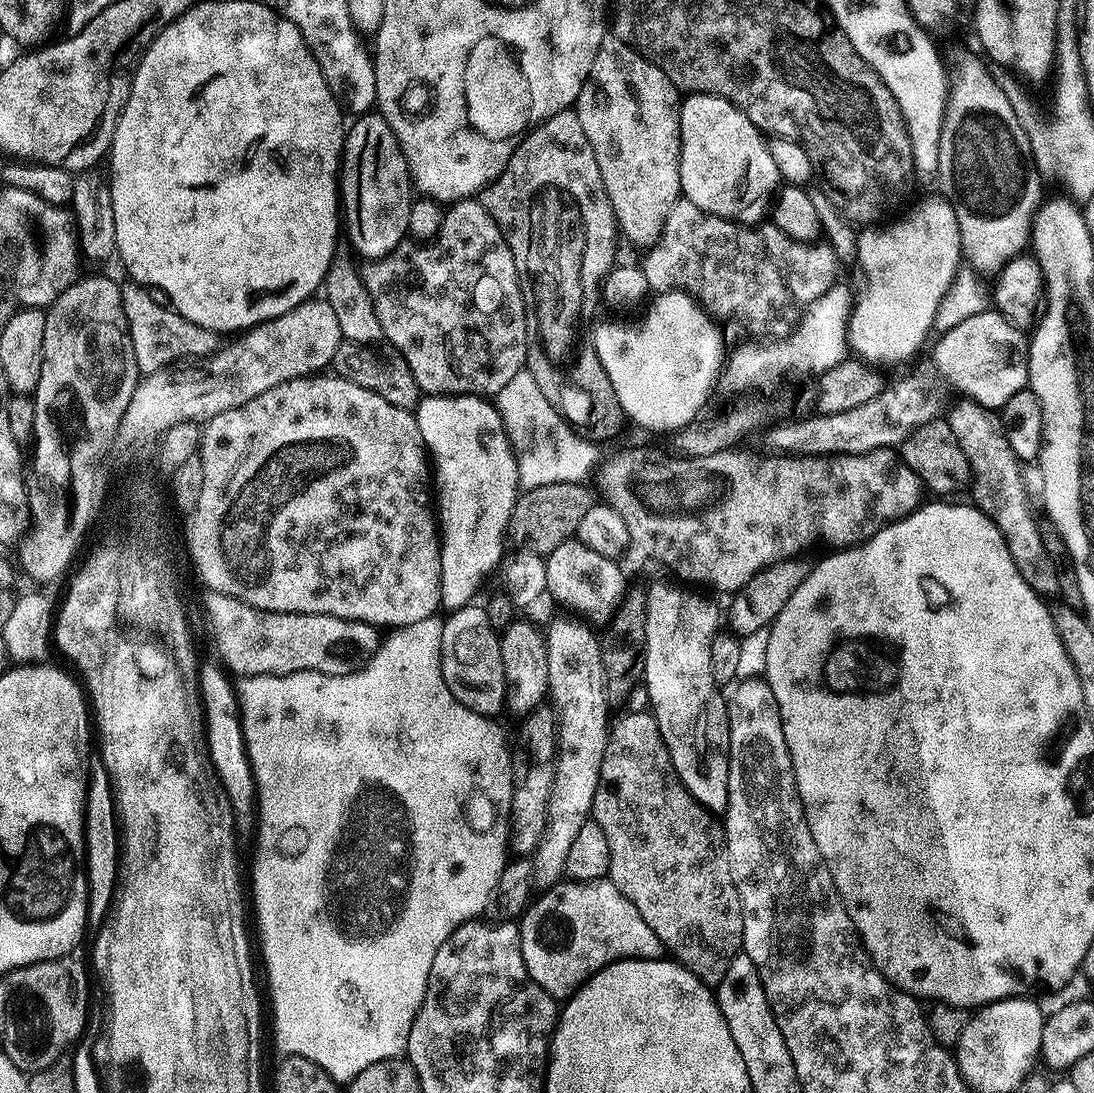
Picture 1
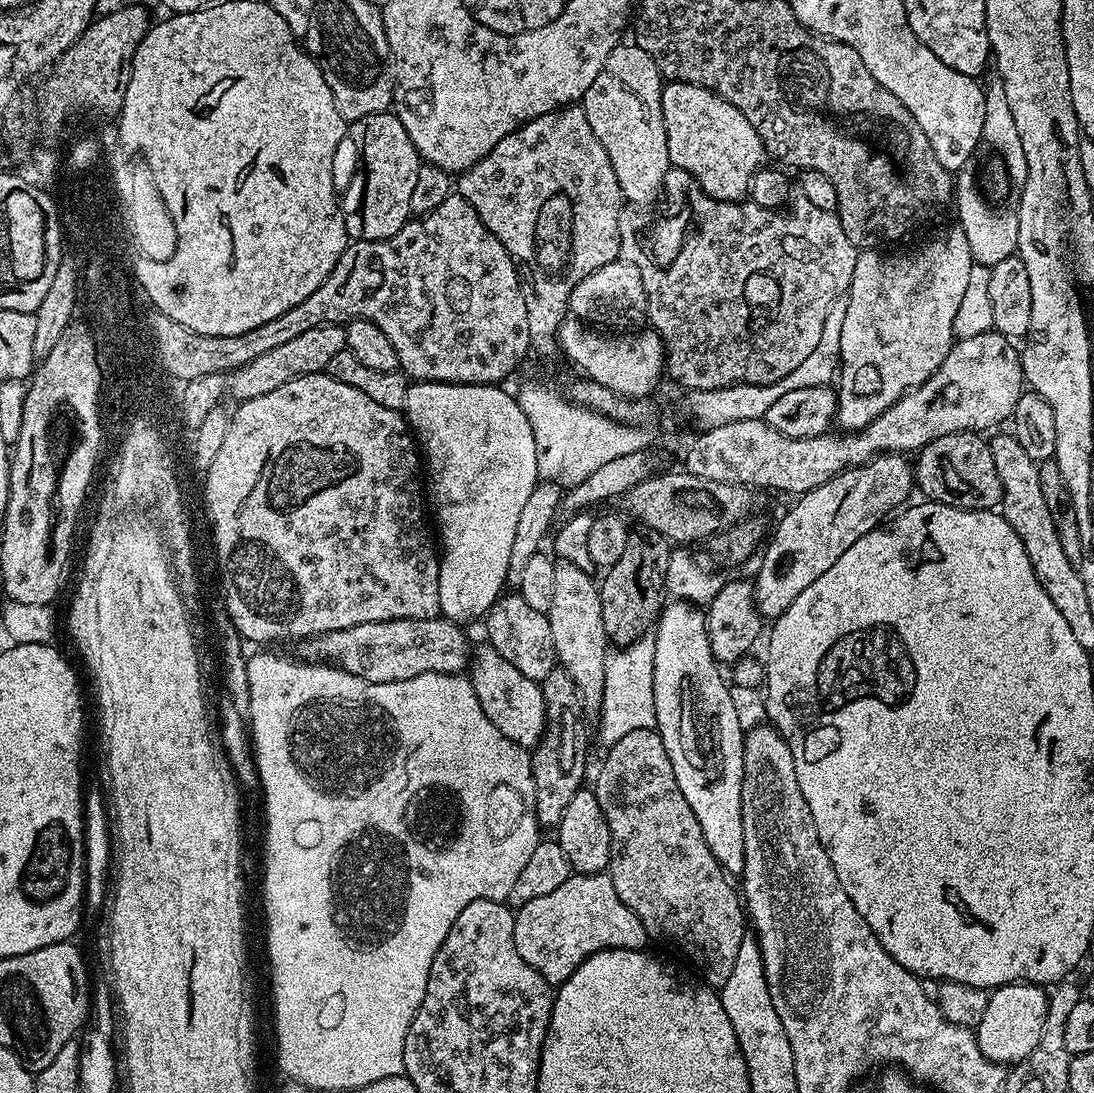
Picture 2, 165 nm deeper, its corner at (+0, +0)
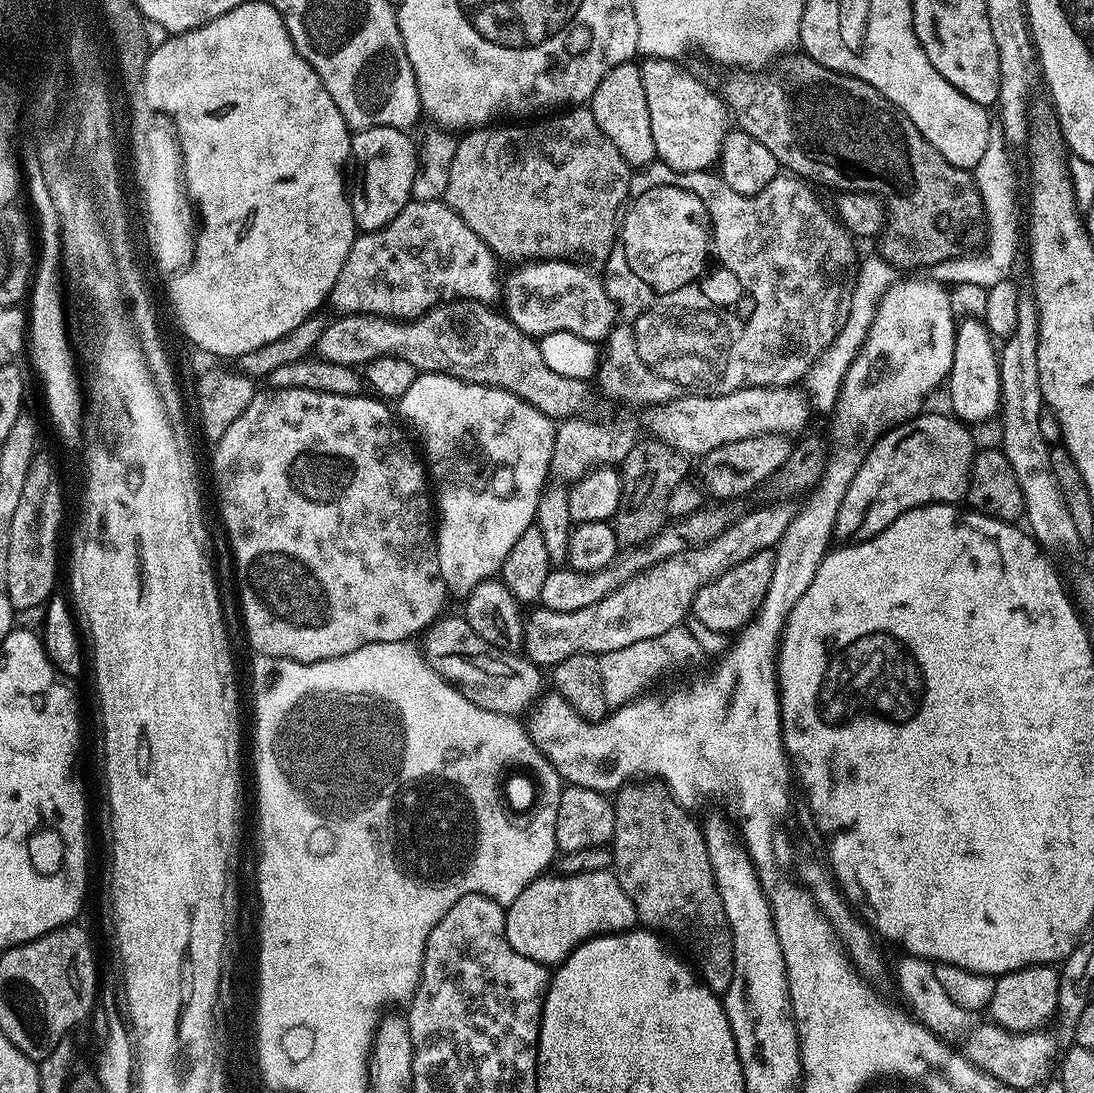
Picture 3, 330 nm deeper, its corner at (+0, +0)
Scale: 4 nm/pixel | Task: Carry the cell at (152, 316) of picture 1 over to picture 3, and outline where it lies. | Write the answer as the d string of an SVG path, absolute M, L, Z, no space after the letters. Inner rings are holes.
M409 200L406 207L384 228L376 232L360 232L346 263L338 273L327 303L340 316L384 316L387 320L407 322L425 316L437 304L453 300L476 300L480 304L495 305L502 296L502 272L498 257L492 253L478 234L462 222L460 215L443 200Z

